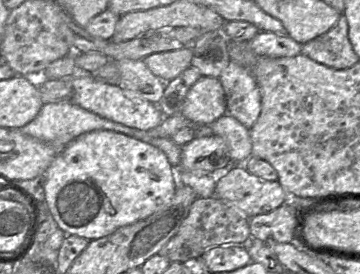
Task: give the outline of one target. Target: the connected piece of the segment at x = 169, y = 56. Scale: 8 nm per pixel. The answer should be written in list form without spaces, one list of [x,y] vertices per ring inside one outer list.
[[[183,48],[153,53],[143,58],[144,63],[161,81],[170,81],[191,67],[193,49]]]

